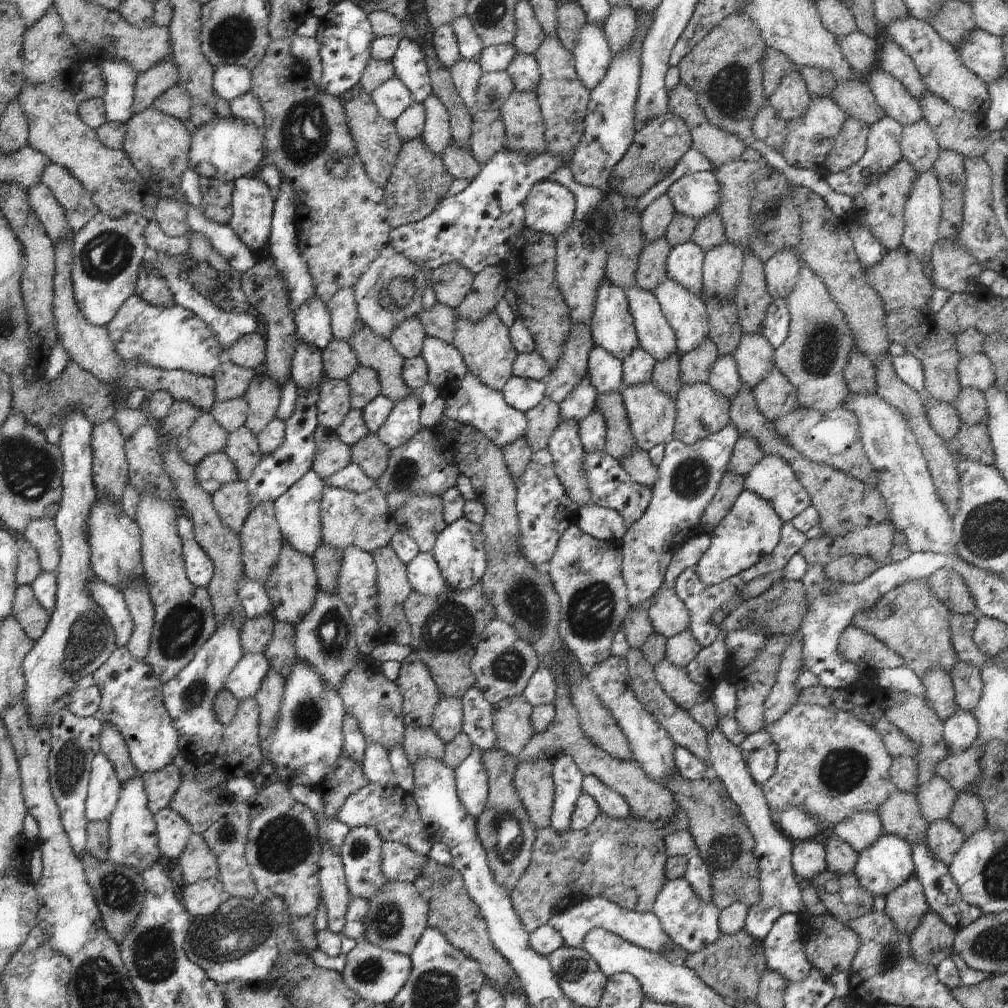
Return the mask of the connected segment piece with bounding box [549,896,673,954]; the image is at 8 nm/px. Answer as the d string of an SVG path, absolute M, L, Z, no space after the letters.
M602 896L582 899L568 909L558 912L558 914L550 918L549 926L556 928L556 931L560 932L560 936L564 940L564 946L569 948L580 949L584 936L594 928L602 928L606 932L620 936L628 943L662 954L664 950L670 950L673 944L673 941L664 934L658 918L653 913L640 913L624 909L614 902L606 900L606 898L602 898Z

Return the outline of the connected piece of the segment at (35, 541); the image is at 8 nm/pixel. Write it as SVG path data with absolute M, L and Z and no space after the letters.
M34 519L23 532L26 542L32 544L39 556L42 571L57 574L61 557L61 540L55 519Z

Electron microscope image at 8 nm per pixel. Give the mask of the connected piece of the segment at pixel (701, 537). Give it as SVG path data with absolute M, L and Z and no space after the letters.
M692 534L680 548L674 551L674 556L672 556L672 561L665 570L664 582L659 590L674 589L676 578L686 568L695 568L704 557L704 552L708 551L710 544L710 534Z

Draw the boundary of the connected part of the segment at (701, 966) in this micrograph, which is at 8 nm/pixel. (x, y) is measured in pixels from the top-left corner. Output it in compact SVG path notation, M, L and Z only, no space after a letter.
M746 928L738 930L732 936L722 933L714 944L706 946L696 953L688 953L684 965L696 972L697 977L726 1002L736 1002L736 1000L738 1002L742 1002L742 1000L755 1002L760 978L764 970L767 970L763 941L750 936L746 932Z

